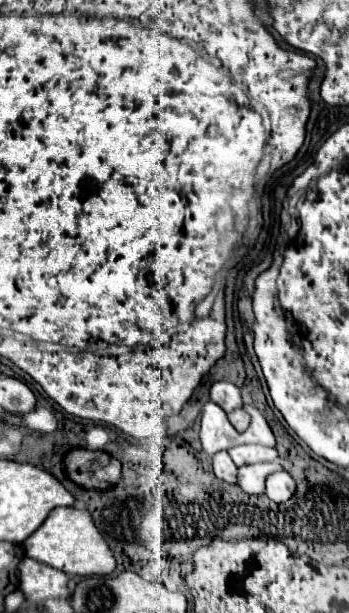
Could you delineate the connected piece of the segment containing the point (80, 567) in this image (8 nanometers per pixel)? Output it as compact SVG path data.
M55 508L41 528L37 528L37 532L33 532L33 536L23 542L23 548L29 558L63 570L69 576L105 576L115 570L113 552L109 550L105 538L99 534L91 514L85 508Z

